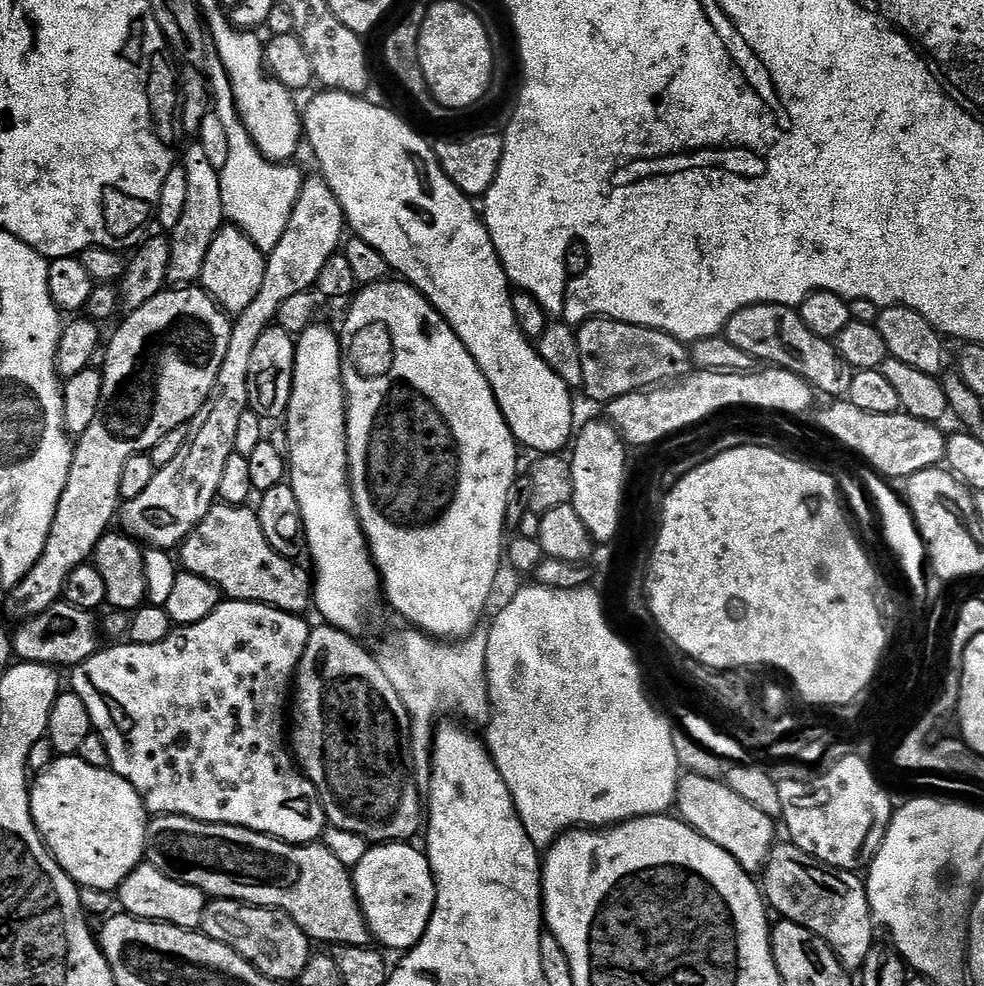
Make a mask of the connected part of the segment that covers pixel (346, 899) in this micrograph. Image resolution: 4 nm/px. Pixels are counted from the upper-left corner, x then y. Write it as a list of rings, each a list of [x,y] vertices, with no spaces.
[[[156,816],[148,821],[144,854],[147,863],[162,870],[162,874],[202,889],[205,897],[241,900],[243,904],[252,904],[255,908],[277,908],[279,912],[285,912],[317,945],[345,944],[367,948],[373,943],[372,933],[356,898],[353,873],[338,862],[336,855],[323,843],[288,844],[285,840],[276,840],[273,836],[233,824],[207,824],[185,816]]]

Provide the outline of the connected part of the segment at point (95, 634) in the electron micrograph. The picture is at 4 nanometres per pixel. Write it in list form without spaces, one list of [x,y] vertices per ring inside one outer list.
[[[63,602],[51,604],[42,614],[15,625],[16,632],[14,628],[11,633],[13,657],[26,664],[51,664],[60,670],[71,670],[101,651],[102,632],[96,618],[91,612],[83,612]]]

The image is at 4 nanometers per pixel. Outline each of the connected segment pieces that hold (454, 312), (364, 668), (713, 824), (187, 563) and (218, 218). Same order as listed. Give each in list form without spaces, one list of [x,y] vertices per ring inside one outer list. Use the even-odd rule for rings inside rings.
[[[320,90],[320,93],[309,102],[308,109],[305,107],[302,112],[302,132],[306,137],[307,147],[309,144],[312,147],[313,154],[316,155],[316,164],[320,167],[317,168],[319,175],[323,176],[325,182],[330,186],[330,190],[334,190],[334,194],[338,198],[338,202],[344,211],[347,227],[351,229],[355,236],[362,238],[362,242],[370,242],[370,246],[374,246],[374,250],[378,250],[378,254],[382,254],[382,258],[387,262],[389,269],[397,277],[403,278],[421,292],[434,306],[434,310],[439,316],[450,326],[450,330],[454,330],[454,334],[458,334],[462,346],[466,346],[470,358],[474,358],[478,370],[482,370],[486,382],[490,382],[494,398],[510,426],[517,445],[524,447],[525,444],[526,447],[533,448],[533,453],[536,454],[563,453],[569,447],[574,436],[574,427],[572,428],[573,389],[568,388],[566,382],[562,382],[562,378],[558,378],[558,374],[554,374],[554,370],[550,370],[550,366],[546,366],[546,362],[542,362],[535,343],[522,334],[522,330],[514,318],[508,275],[504,273],[504,266],[501,264],[500,256],[490,238],[488,227],[478,215],[477,205],[475,208],[472,205],[475,203],[470,197],[462,190],[458,190],[458,186],[454,186],[454,182],[450,182],[450,178],[446,178],[446,174],[440,169],[440,164],[436,160],[436,153],[431,143],[428,145],[402,117],[395,116],[390,109],[383,108],[380,104],[371,104],[370,101],[364,99],[368,98],[351,92]]]
[[[319,626],[320,628],[313,627],[308,634],[308,641],[306,642],[306,650],[302,654],[302,658],[300,659],[300,665],[296,667],[296,679],[294,681],[294,699],[290,704],[290,751],[300,769],[303,772],[304,777],[307,778],[308,781],[311,782],[313,786],[318,790],[318,794],[320,795],[320,801],[322,802],[322,806],[324,807],[324,818],[325,821],[331,827],[337,828],[338,830],[346,830],[350,834],[358,834],[362,837],[363,840],[368,841],[369,845],[375,846],[377,844],[395,844],[397,842],[408,842],[413,838],[412,835],[415,834],[416,831],[421,831],[422,828],[422,792],[415,788],[414,785],[408,784],[408,772],[404,769],[404,760],[406,764],[406,756],[400,753],[400,732],[396,729],[396,712],[398,716],[398,709],[400,708],[400,699],[398,698],[398,694],[394,690],[394,686],[390,686],[390,678],[386,678],[386,674],[382,674],[382,666],[378,666],[378,662],[376,661],[375,655],[371,651],[367,652],[366,649],[363,648],[362,645],[356,641],[357,637],[350,632],[344,632],[341,628],[334,628],[331,626]]]
[[[684,772],[676,786],[674,808],[679,819],[698,830],[702,838],[710,838],[714,846],[722,846],[722,850],[726,850],[726,854],[730,854],[730,858],[742,866],[742,870],[750,874],[763,873],[772,845],[778,840],[777,821],[762,814],[762,810],[755,806],[750,806],[750,802],[746,802],[739,794],[734,794],[734,790],[730,790],[730,786],[723,780],[702,778],[702,774]]]
[[[213,504],[206,518],[202,518],[200,525],[178,545],[179,567],[190,574],[198,574],[198,578],[206,578],[206,582],[215,584],[229,600],[249,600],[255,604],[269,604],[271,608],[283,612],[307,613],[307,608],[310,608],[314,600],[314,588],[310,583],[309,573],[304,573],[296,565],[299,563],[295,559],[278,554],[278,550],[274,550],[274,546],[266,542],[266,534],[262,534],[260,517],[250,509],[251,507],[239,504]]]
[[[198,142],[182,152],[182,167],[187,181],[186,204],[182,218],[170,231],[170,270],[168,284],[172,286],[192,286],[199,281],[202,274],[202,262],[206,262],[206,253],[210,251],[210,242],[214,242],[216,233],[224,227],[224,207],[222,206],[222,186],[220,185],[220,169],[210,166],[206,158],[206,150]]]

